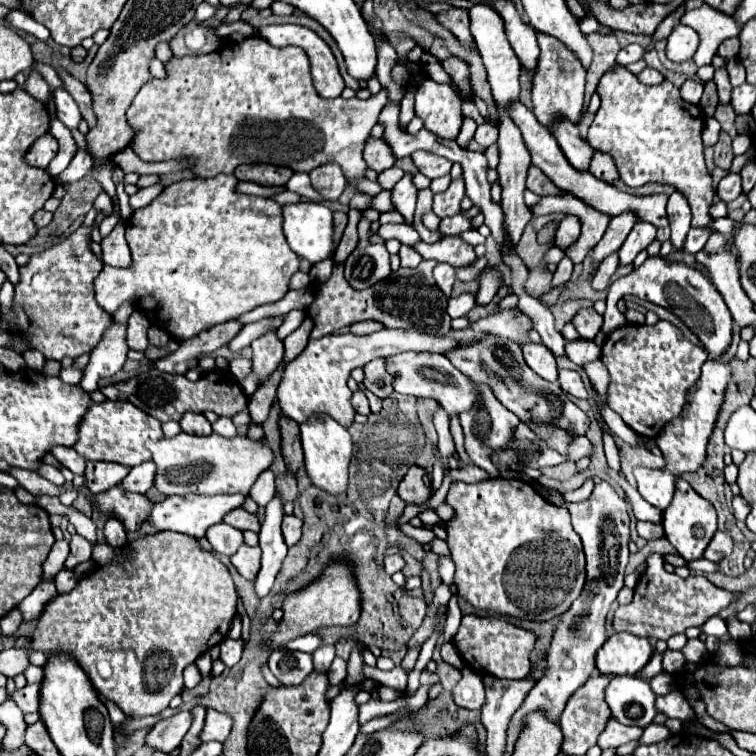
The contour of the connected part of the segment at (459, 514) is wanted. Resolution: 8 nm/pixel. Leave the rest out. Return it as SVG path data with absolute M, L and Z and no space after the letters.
M486 479L480 483L454 483L446 497L456 517L448 521L448 545L456 565L454 583L458 595L466 597L476 609L496 611L502 615L528 617L546 621L562 615L584 589L586 561L580 537L572 529L566 507L548 503L530 483L522 479Z

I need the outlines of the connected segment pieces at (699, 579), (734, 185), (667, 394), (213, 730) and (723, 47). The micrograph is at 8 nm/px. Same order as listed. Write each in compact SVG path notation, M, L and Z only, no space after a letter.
M650 555L646 565L648 567L640 575L634 589L634 601L630 605L620 605L614 613L612 625L616 631L628 631L638 637L666 641L676 633L684 633L688 627L700 627L708 617L718 615L740 597L740 593L732 593L712 585L702 575L690 575L688 579L682 579L676 573L664 571L660 555Z
M728 173L720 185L718 185L718 197L728 203L728 201L734 201L738 195L742 193L742 179L740 175L734 175L734 173Z
M658 321L654 327L624 325L612 331L604 341L602 361L610 371L610 407L638 435L654 439L684 409L686 391L700 377L706 353L692 345L672 323Z
M214 709L206 711L206 725L202 731L202 741L220 741L224 743L232 729L232 717L226 713L218 713Z
M726 39L718 47L718 55L724 57L724 59L734 59L738 55L738 49L740 49L740 41L738 39Z

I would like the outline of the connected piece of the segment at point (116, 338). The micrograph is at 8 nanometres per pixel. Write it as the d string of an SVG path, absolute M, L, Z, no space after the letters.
M112 321L112 327L104 333L104 339L96 345L96 351L92 351L90 363L84 369L84 377L80 381L80 387L86 393L92 393L98 389L100 377L112 377L116 371L122 369L128 355L128 343L126 343L126 323Z

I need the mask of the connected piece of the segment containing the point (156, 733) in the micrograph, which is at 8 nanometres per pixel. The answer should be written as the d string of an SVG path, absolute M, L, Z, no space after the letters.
M180 711L168 719L162 719L154 725L150 735L146 737L146 745L154 747L156 751L160 749L164 753L170 753L180 745L190 725L192 725L192 713L188 711Z

